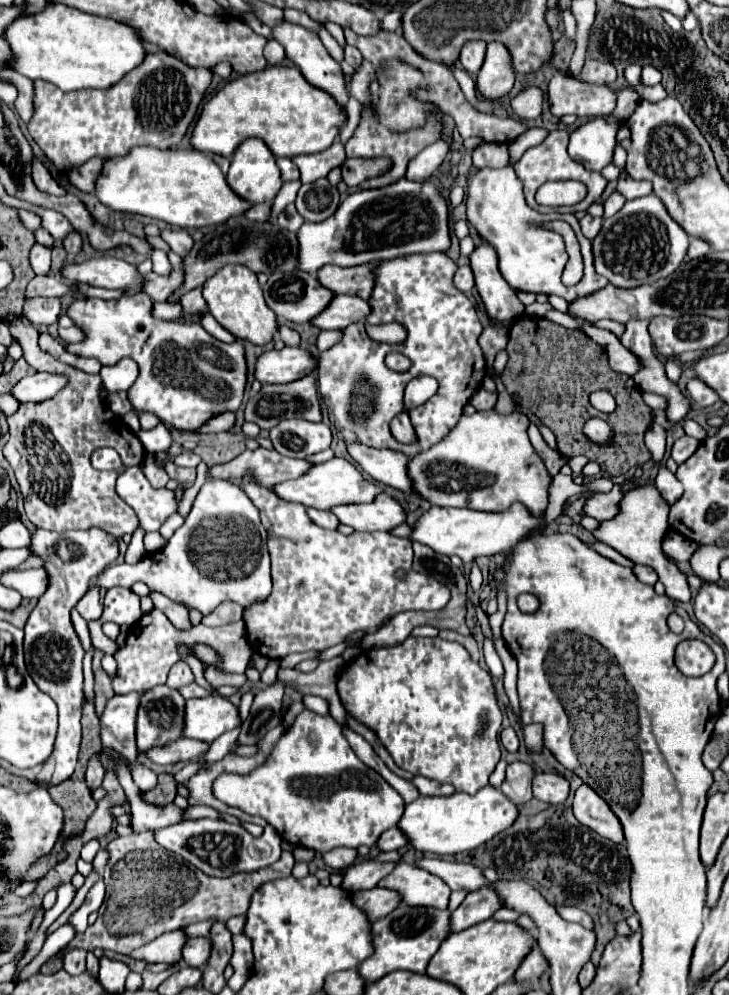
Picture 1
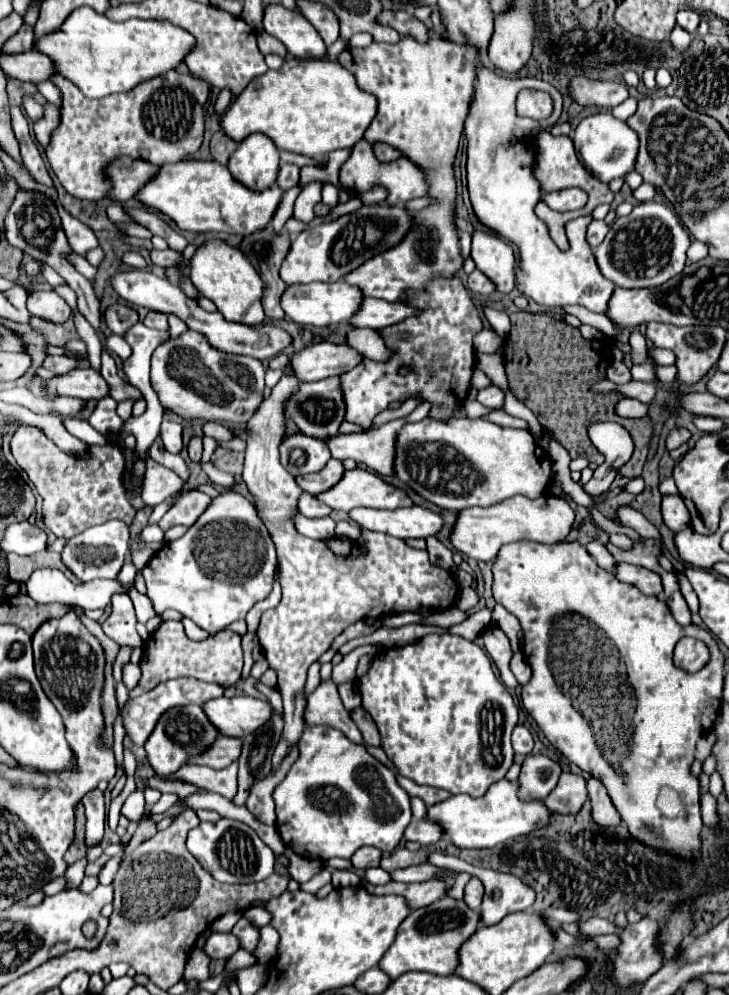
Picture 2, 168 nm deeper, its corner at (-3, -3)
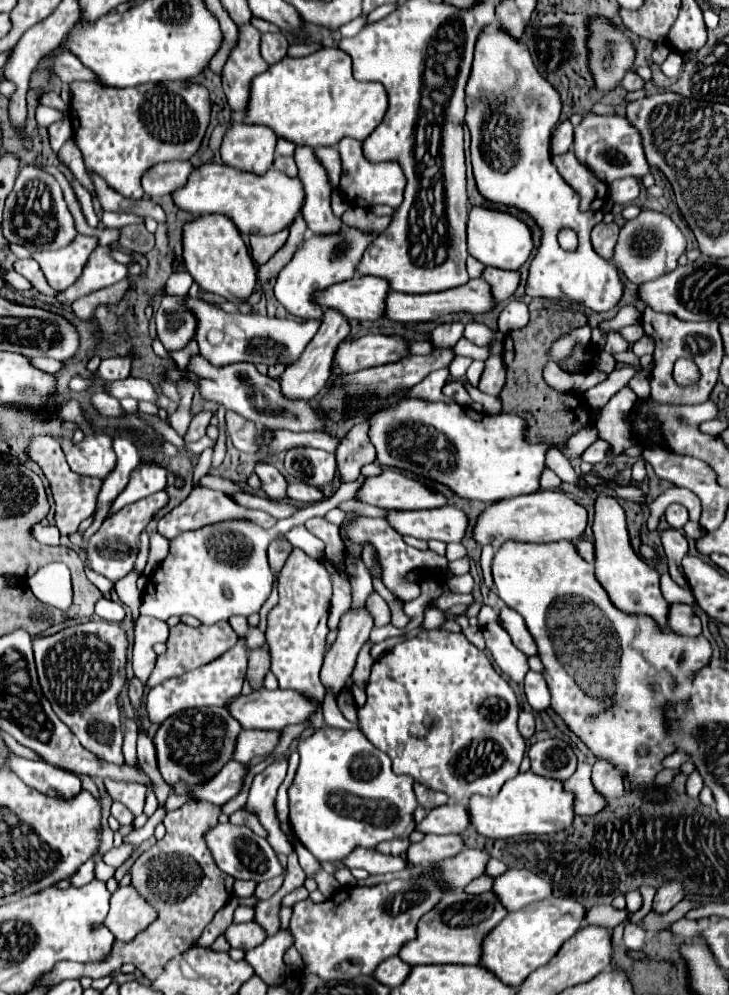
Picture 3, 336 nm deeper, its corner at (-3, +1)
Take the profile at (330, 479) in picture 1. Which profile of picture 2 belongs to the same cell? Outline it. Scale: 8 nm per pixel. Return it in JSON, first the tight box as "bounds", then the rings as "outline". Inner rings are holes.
{"bounds":[317,469,413,511],"outline":[[[365,469],[345,471],[341,483],[317,497],[331,509],[341,511],[351,511],[355,507],[399,509],[413,505],[411,497],[403,489],[389,485],[377,473]]]}

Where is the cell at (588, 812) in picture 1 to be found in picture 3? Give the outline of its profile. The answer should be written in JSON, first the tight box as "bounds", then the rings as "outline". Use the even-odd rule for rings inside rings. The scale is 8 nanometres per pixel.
{"bounds":[591,761,625,799],"outline":[[[595,761],[591,781],[595,791],[605,795],[605,799],[619,799],[625,793],[621,773],[613,769],[613,765],[607,761]]]}

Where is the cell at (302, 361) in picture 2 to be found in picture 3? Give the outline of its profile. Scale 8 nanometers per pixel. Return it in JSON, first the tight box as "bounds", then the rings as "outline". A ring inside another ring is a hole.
{"bounds":[333,335,407,375],"outline":[[[365,335],[339,343],[333,357],[333,375],[347,375],[359,369],[385,365],[407,355],[407,341],[401,337]]]}

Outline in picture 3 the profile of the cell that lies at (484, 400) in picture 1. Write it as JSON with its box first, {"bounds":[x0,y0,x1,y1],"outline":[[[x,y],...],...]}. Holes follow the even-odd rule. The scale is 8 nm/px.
{"bounds":[479,343,505,397],"outline":[[[493,343],[491,357],[485,361],[485,371],[479,381],[479,389],[493,397],[497,397],[501,393],[501,387],[505,385],[505,363],[501,359],[501,353],[503,353],[503,345]]]}

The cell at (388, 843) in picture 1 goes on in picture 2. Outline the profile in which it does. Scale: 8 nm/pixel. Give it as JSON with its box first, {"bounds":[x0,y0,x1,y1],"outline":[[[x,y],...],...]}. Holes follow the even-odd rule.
{"bounds":[405,819,445,845],"outline":[[[423,819],[423,821],[411,821],[411,825],[405,831],[405,841],[417,841],[421,845],[437,843],[445,835],[443,827],[437,821]]]}

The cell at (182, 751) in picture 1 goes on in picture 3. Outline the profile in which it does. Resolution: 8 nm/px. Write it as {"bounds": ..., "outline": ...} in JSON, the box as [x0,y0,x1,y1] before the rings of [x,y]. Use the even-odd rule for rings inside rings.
{"bounds":[233,731,279,763],"outline":[[[241,731],[233,759],[237,759],[237,763],[247,763],[255,755],[271,753],[277,745],[277,739],[279,731]]]}

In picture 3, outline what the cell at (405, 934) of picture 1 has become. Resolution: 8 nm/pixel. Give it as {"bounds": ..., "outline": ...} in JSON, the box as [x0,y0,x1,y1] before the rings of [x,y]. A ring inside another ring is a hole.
{"bounds":[399,891,507,965],"outline":[[[465,891],[447,893],[437,907],[427,911],[417,923],[417,939],[401,947],[399,959],[409,965],[477,965],[481,957],[483,937],[507,915],[499,899],[489,891],[481,895],[469,895]]]}

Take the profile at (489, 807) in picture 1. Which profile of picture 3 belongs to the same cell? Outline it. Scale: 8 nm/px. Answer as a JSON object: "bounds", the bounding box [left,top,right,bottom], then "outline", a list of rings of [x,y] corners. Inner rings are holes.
{"bounds":[469,771,573,839],"outline":[[[531,771],[505,781],[495,797],[473,795],[469,799],[469,821],[473,829],[489,839],[505,839],[529,833],[557,833],[569,829],[573,821],[573,795],[563,791],[563,783],[539,777]]]}

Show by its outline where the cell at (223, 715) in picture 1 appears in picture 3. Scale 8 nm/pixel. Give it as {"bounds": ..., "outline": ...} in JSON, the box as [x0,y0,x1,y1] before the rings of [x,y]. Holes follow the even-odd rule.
{"bounds":[227,687,315,729],"outline":[[[265,687],[249,693],[249,695],[239,695],[235,697],[229,705],[227,711],[233,715],[233,719],[237,719],[241,723],[243,729],[283,729],[285,725],[291,723],[303,723],[313,711],[315,711],[315,703],[311,703],[309,699],[305,699],[303,695],[295,693],[295,691],[269,691]]]}

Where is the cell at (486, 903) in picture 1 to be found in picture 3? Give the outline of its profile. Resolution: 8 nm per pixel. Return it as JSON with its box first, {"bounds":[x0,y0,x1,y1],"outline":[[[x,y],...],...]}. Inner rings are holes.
{"bounds":[491,869,551,913],"outline":[[[507,869],[503,875],[495,877],[491,891],[497,895],[497,899],[501,899],[501,905],[509,913],[519,911],[525,905],[547,899],[551,895],[549,883],[545,883],[531,871],[521,869]]]}

